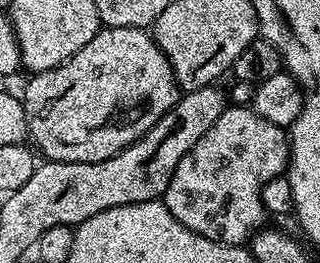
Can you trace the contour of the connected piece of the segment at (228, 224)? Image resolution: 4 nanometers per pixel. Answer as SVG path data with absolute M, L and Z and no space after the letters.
M228 105L223 114L217 116L217 124L213 124L213 128L209 128L209 132L205 132L205 136L197 140L193 149L181 156L181 164L177 164L173 180L169 180L169 188L161 200L167 205L169 212L173 212L173 216L181 224L185 224L185 228L214 242L241 246L264 225L262 188L286 171L290 157L289 134L284 127L263 120L247 106Z

